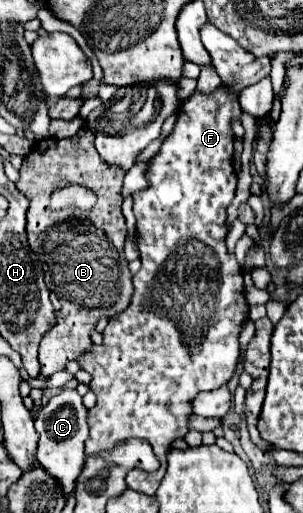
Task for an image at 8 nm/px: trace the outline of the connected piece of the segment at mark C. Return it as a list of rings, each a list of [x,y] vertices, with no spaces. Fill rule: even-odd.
[[[62,388],[60,394],[48,400],[46,406],[40,408],[36,416],[36,430],[40,434],[38,442],[38,452],[36,458],[38,462],[54,476],[64,488],[64,494],[70,494],[78,474],[84,468],[84,442],[88,438],[88,408],[82,404],[82,396],[72,390],[72,388]]]

